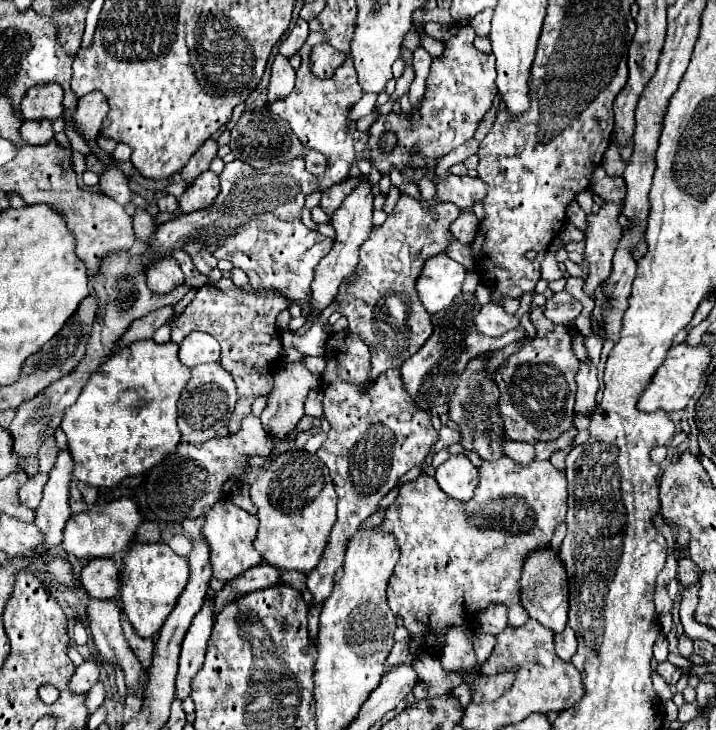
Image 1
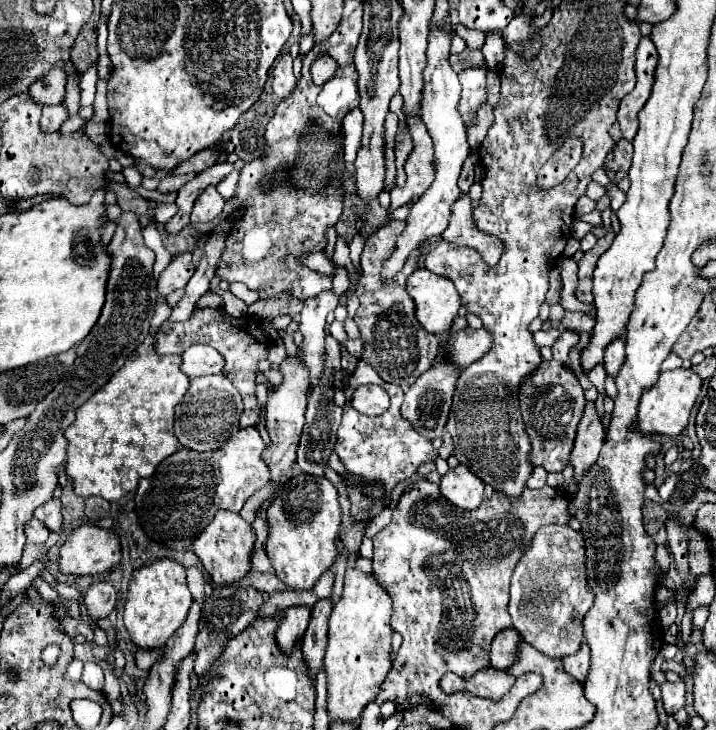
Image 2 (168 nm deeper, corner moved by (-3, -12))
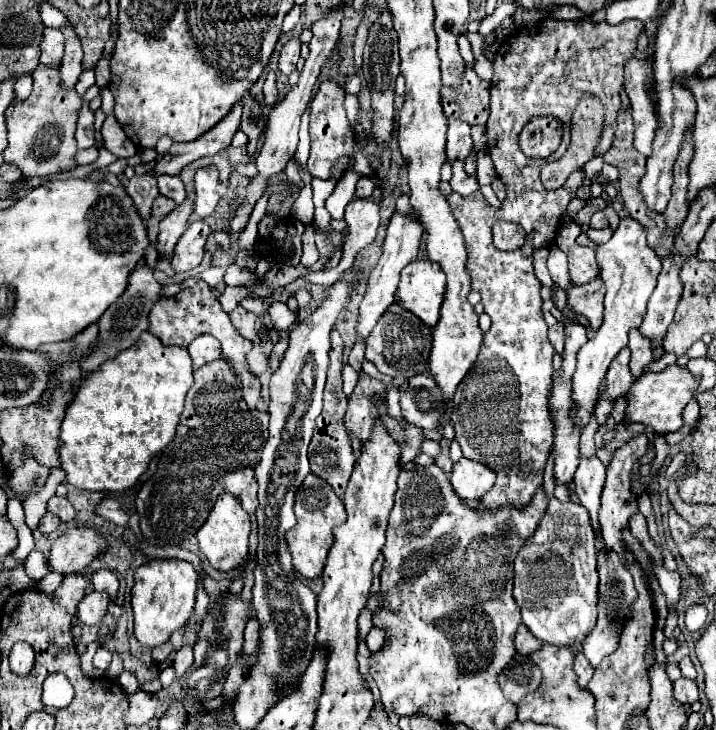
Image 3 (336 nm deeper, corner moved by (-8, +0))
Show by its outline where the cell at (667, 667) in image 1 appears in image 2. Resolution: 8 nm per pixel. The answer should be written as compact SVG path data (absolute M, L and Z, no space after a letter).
M665 682L661 684L661 694L663 694L663 706L667 712L677 712L679 708L685 706L685 682Z

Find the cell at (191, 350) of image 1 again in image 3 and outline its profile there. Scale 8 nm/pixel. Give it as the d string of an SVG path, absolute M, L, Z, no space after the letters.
M198 336L190 346L188 352L192 356L192 364L194 368L200 368L208 362L214 362L220 358L222 350L220 350L220 342L214 336Z

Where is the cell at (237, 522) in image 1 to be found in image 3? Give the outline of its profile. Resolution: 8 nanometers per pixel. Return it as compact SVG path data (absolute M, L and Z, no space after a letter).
M220 494L210 516L196 532L196 538L210 566L222 572L230 572L238 568L242 562L246 562L248 558L248 534L250 534L250 518L248 518L248 512L244 512L240 500L230 494Z

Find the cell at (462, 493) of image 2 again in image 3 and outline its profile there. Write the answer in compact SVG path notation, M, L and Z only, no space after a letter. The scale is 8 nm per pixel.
M468 458L458 460L450 476L454 492L460 498L470 498L470 500L476 500L482 494L486 494L494 486L494 480L496 474L488 466L480 462L472 462Z

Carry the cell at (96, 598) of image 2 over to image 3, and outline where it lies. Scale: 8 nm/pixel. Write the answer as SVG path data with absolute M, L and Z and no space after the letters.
M88 592L78 604L76 618L86 626L94 626L106 616L108 602L110 600L108 600L106 592Z

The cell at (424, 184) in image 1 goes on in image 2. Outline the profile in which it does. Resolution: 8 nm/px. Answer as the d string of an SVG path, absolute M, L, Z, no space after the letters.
M407 114L405 122L413 138L413 152L405 162L407 184L391 192L391 206L387 208L387 212L397 210L405 202L409 202L413 196L419 198L429 188L431 180L435 178L431 172L431 138L427 136L427 128L423 128L423 122L419 120L417 114Z

